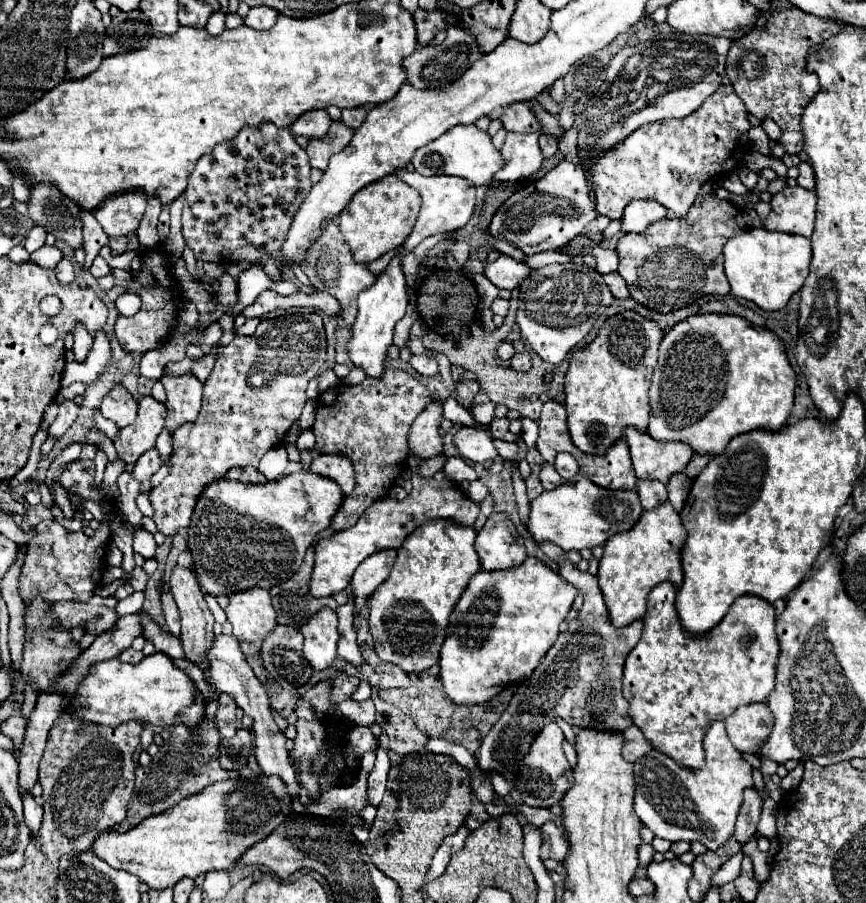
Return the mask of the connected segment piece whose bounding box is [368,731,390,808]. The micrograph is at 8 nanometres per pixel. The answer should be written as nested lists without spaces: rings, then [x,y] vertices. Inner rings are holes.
[[[382,731],[379,738],[378,754],[376,754],[376,764],[368,774],[368,802],[376,808],[384,796],[384,788],[386,788],[386,776],[390,770],[390,754],[389,740],[387,734]]]

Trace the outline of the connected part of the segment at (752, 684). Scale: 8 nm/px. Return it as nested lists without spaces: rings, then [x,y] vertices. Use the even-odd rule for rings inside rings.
[[[662,582],[658,584],[650,594],[648,594],[648,610],[644,614],[644,630],[642,630],[642,638],[636,644],[636,648],[628,654],[626,664],[624,664],[624,698],[630,702],[628,708],[628,716],[632,718],[632,724],[640,728],[640,732],[644,734],[644,738],[652,744],[654,750],[670,756],[672,760],[676,760],[678,764],[690,768],[690,770],[698,770],[704,768],[704,748],[702,748],[702,740],[710,728],[712,722],[716,720],[724,720],[728,718],[736,708],[746,706],[746,704],[754,704],[754,702],[766,702],[770,692],[774,690],[774,676],[776,676],[776,662],[778,662],[778,654],[780,654],[780,644],[778,644],[778,636],[774,632],[774,622],[776,622],[776,614],[774,614],[774,606],[758,596],[740,596],[728,610],[728,614],[722,618],[722,622],[718,626],[714,626],[708,636],[690,636],[680,628],[680,620],[674,608],[674,598],[676,598],[676,588],[670,582]]]

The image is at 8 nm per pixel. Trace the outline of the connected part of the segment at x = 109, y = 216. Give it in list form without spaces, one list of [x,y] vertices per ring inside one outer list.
[[[130,192],[130,194],[108,198],[94,212],[94,216],[110,238],[126,236],[130,232],[136,232],[142,220],[142,214],[146,210],[146,204],[148,204],[148,198],[142,192],[134,192],[134,194]]]

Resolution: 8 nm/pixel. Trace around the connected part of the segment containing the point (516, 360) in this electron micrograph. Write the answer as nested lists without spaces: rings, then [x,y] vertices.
[[[522,352],[522,354],[516,354],[512,360],[510,360],[510,366],[514,370],[522,370],[522,372],[528,372],[532,368],[532,362],[530,362],[530,354],[528,352]]]

